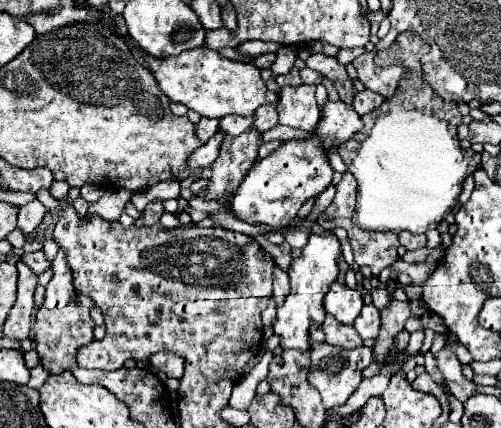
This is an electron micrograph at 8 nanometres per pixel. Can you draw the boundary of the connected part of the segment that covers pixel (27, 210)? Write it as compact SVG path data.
M38 200L27 203L26 205L20 207L18 218L17 218L17 228L20 229L25 236L34 233L34 230L43 220L46 214L46 208Z

